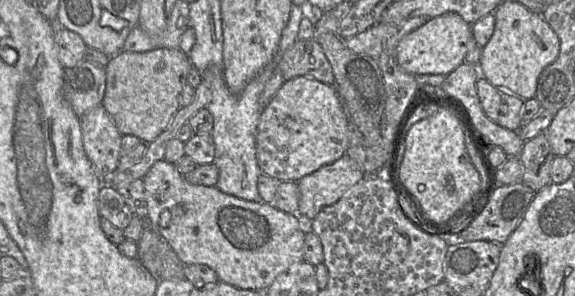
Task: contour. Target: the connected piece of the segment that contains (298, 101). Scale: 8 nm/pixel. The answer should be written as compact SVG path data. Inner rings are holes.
M298 76L287 80L264 107L256 135L256 158L263 174L298 182L346 155L349 120L334 85Z

